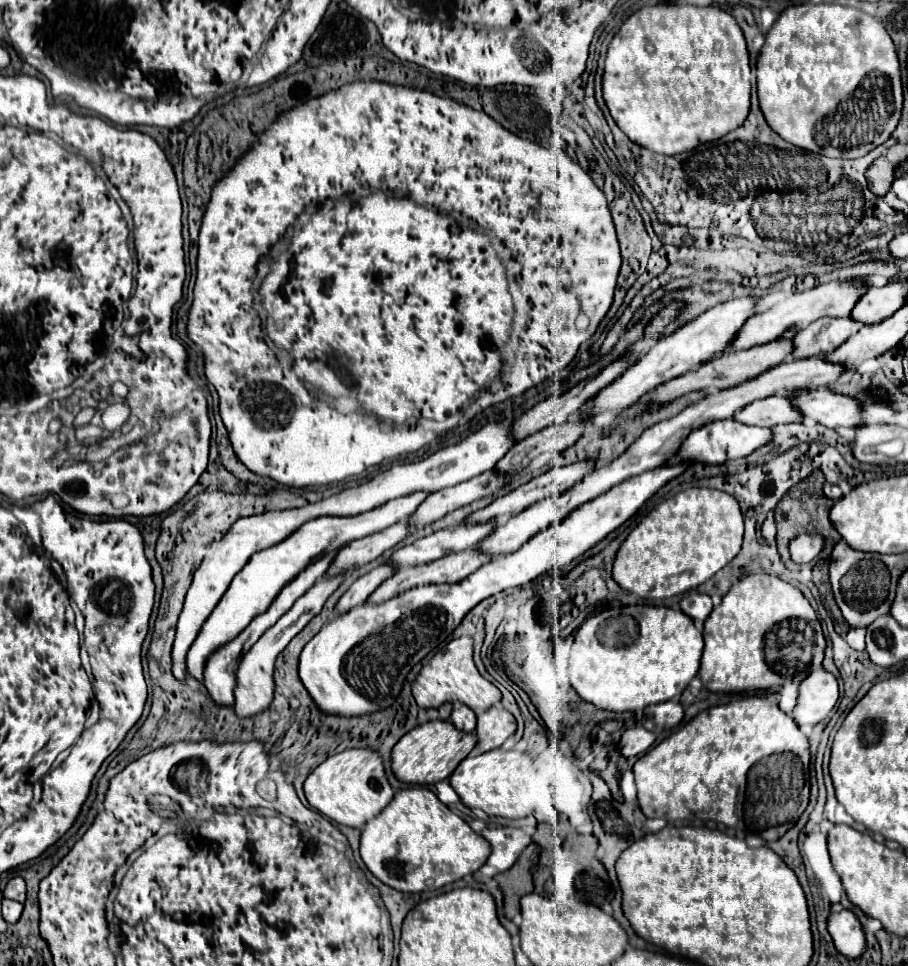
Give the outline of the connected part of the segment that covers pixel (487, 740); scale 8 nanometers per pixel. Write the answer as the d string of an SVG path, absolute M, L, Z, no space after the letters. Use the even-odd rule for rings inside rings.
M501 701L488 708L486 712L475 713L477 718L476 734L478 734L478 752L488 752L500 748L506 738L516 732L516 718L504 710Z

